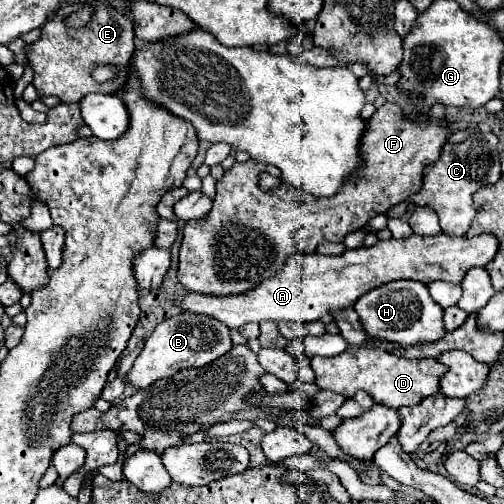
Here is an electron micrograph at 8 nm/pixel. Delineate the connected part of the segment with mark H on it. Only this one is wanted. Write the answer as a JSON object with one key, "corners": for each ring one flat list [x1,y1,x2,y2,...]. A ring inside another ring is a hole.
{"corners":[[398,280,392,284,382,284,372,292,366,292,356,300,354,310,362,322,368,336,382,338,388,342,398,342,400,346,416,346,438,342,446,336,442,314,444,310,430,298,428,286,412,280]]}

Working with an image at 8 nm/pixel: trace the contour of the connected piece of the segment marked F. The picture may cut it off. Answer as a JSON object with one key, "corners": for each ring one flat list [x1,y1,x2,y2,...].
{"corners":[[386,102,380,106,366,124,366,132,360,140,360,158,362,164,356,174,352,174,340,188,338,194,330,198,316,196,300,196,298,188,282,182,278,190,262,192,258,188,258,174,268,172,272,176,280,176,280,170,270,164,258,164,256,160,248,160,244,164,236,162,232,170,224,172,224,178,216,184,216,198,210,214,204,220,190,220,184,226,184,238,180,248,178,262,178,280,186,290,192,292,212,292,214,296,228,296,236,292,246,292,252,284,272,276,284,260,296,252,316,252,320,242,342,242,348,232,364,228,376,214,386,214,392,206,406,202,412,194,422,188,422,170,432,164,440,156,440,148,448,138,446,126,436,126,430,122,412,122,400,116,400,108,396,104]]}

